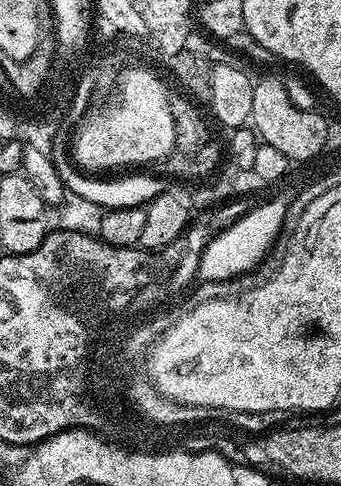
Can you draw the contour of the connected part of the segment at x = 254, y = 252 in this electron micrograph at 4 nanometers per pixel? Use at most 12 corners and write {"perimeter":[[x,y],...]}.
{"perimeter":[[290,193],[258,203],[202,252],[198,279],[253,269],[287,220]]}

